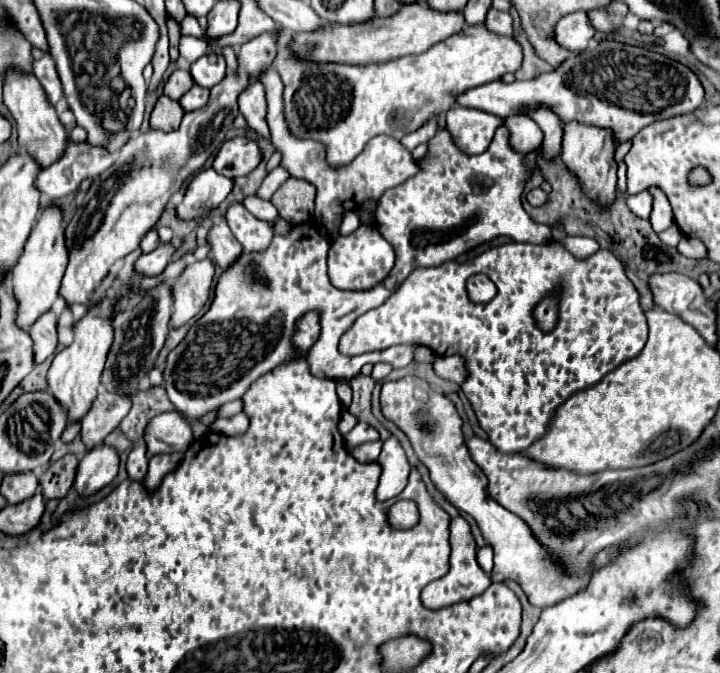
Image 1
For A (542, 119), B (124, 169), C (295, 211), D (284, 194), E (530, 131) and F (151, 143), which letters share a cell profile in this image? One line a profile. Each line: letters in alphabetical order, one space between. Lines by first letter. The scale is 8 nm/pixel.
A
B F
C D
E

